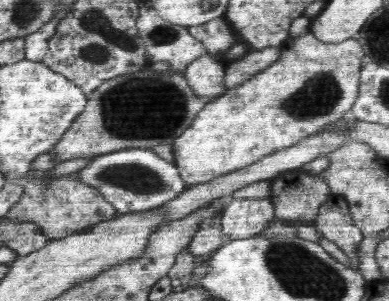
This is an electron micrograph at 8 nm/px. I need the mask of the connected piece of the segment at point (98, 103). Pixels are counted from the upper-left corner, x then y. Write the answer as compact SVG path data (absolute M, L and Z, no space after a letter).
M150 67L105 80L87 97L84 110L51 150L55 162L95 157L122 149L172 145L209 103L208 99L194 93L182 73L157 72Z

